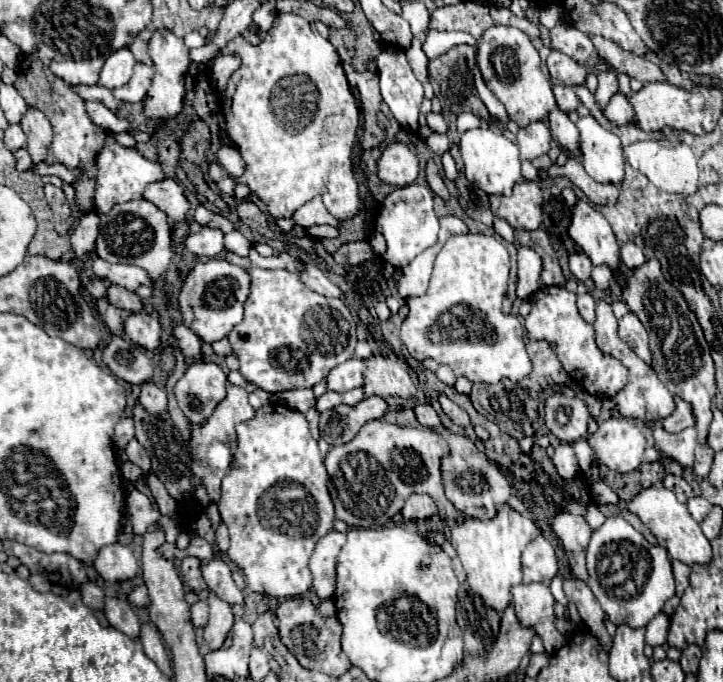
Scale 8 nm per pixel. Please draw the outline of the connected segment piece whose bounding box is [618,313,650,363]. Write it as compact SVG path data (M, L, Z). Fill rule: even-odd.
M626 313L622 319L618 319L618 335L632 347L632 351L640 359L650 363L648 333L646 333L646 327L638 321L638 317L634 317L634 313Z

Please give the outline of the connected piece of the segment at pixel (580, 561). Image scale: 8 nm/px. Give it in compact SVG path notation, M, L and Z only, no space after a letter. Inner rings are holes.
M560 511L552 519L552 529L558 535L558 539L564 543L564 549L572 557L574 563L574 575L578 575L584 583L588 583L588 571L584 561L584 551L590 541L590 535L594 529L586 523L584 517L572 515L568 511Z

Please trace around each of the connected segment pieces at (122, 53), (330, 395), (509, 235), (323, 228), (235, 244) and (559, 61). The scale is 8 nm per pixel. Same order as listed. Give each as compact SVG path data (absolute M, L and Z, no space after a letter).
M124 47L120 51L114 51L106 59L106 63L100 71L100 81L98 83L106 89L116 89L116 87L126 85L126 81L130 81L130 77L132 77L134 63L136 63L136 59L130 53L130 49Z
M326 391L322 397L318 397L318 403L316 403L316 409L318 411L326 411L326 409L334 409L342 403L342 395L340 393L334 393L334 391Z
M494 217L494 231L502 237L502 239L506 239L506 241L510 241L510 243L514 243L514 229L506 223L506 221L502 221L500 217Z
M312 225L306 229L310 237L314 239L324 239L324 237L336 237L338 235L338 229L332 227L332 225Z
M232 231L224 237L224 247L226 247L226 251L232 251L240 257L246 257L252 249L252 243L240 231Z
M552 51L548 55L548 61L546 61L546 67L550 71L550 77L560 81L562 85L582 85L586 81L586 75L588 75L588 69L578 65L574 59L566 57L564 53L560 51Z

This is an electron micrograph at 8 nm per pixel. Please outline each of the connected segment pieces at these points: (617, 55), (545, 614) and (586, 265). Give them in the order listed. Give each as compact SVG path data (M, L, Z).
M592 37L592 43L596 45L600 57L604 57L620 73L626 73L628 77L638 79L642 83L666 81L666 77L660 71L660 67L650 63L646 57L638 57L638 55L634 55L630 51L624 51L622 47L614 45L612 41L608 41L604 37Z
M530 583L512 587L516 615L524 627L532 627L544 641L546 653L556 653L566 637L554 625L554 597L548 585Z
M572 253L570 259L568 259L568 265L570 265L570 271L572 271L572 275L576 279L580 279L580 281L588 281L590 279L592 263L584 253Z

